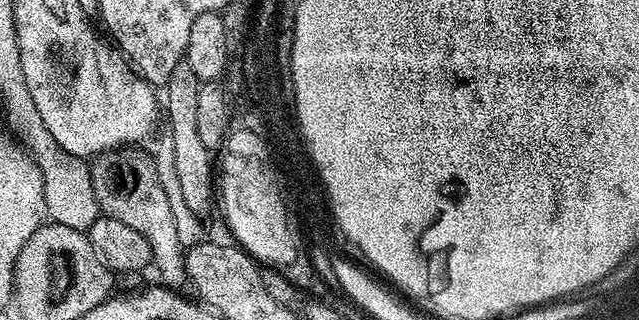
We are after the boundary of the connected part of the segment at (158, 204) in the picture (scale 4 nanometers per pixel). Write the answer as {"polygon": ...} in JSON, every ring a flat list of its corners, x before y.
{"polygon":[[122,158,107,170,95,169,92,177,99,211,135,229,149,244,152,266,162,273,161,281,168,287,181,287,185,281,184,247,176,238,172,200,162,191,157,168,150,162,129,162]]}

